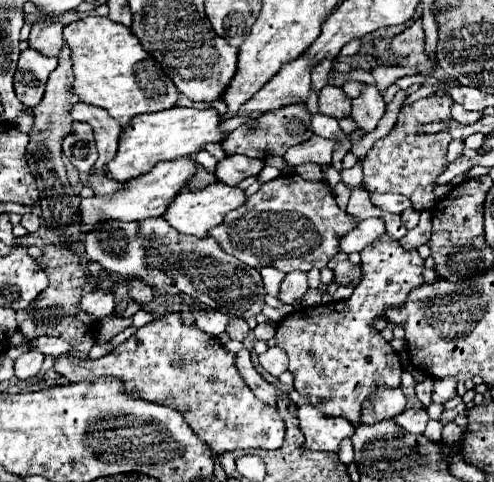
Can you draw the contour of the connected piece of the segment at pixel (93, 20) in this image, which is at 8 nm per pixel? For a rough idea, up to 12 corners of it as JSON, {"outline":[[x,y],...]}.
{"outline":[[124,25],[64,27],[74,93],[122,127],[176,107],[176,85]]}

